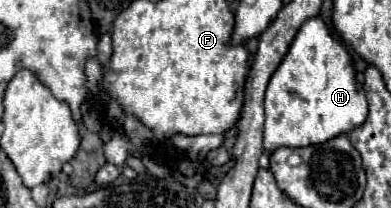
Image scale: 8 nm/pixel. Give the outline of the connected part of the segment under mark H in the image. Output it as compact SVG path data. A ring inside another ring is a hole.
M320 16L306 20L298 30L286 58L270 78L264 108L266 124L260 168L268 168L268 156L274 148L324 144L366 122L368 102L362 84L356 80L354 58L348 48L336 40L336 36L332 36L330 28Z

